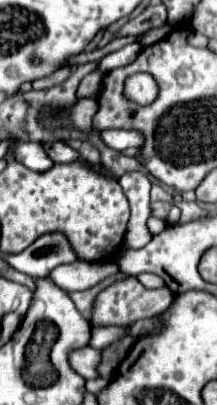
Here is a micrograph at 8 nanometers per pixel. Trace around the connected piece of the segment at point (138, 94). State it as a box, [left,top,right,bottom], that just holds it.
[125,72,159,106]

